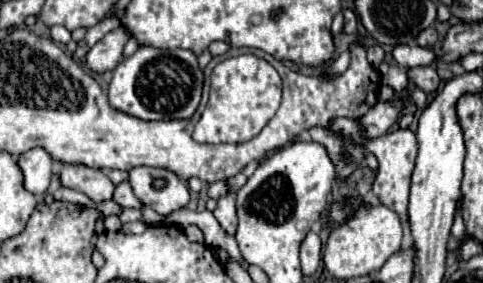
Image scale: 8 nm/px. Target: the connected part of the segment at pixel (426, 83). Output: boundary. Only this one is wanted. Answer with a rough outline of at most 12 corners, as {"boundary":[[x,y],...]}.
{"boundary":[[417,66],[407,72],[409,82],[425,92],[441,84],[435,66]]}

